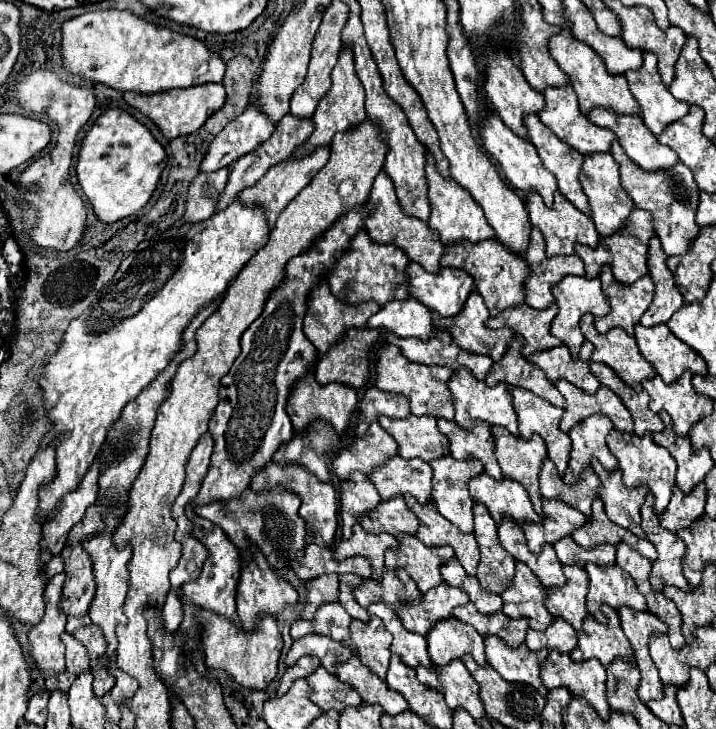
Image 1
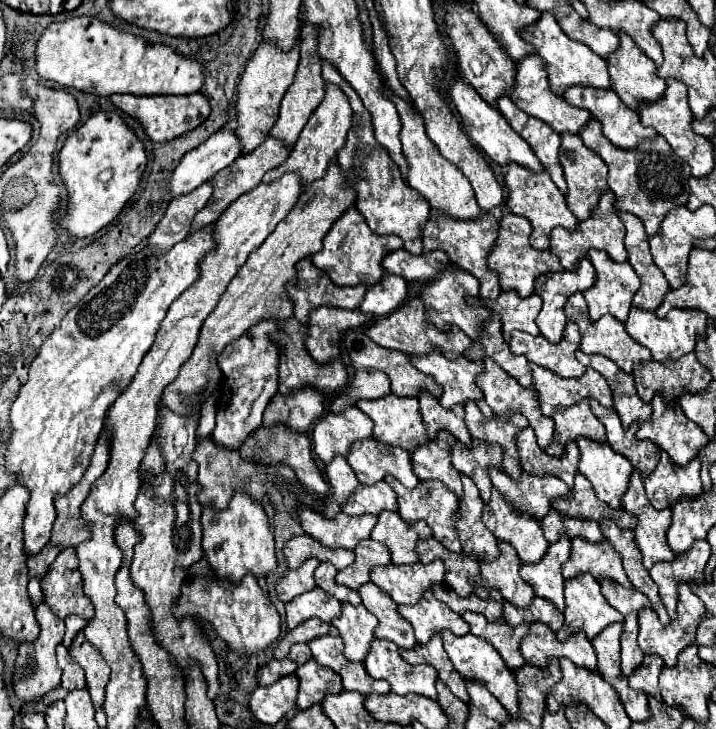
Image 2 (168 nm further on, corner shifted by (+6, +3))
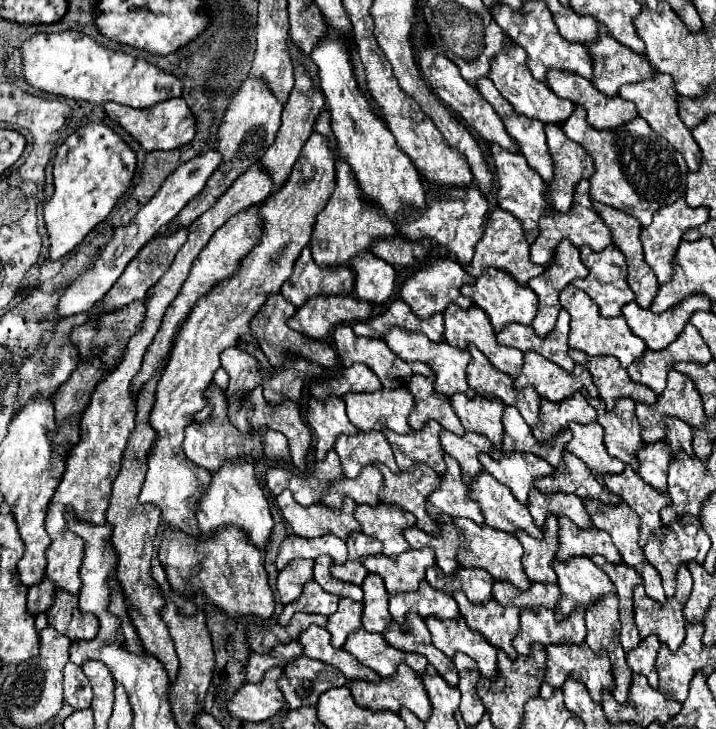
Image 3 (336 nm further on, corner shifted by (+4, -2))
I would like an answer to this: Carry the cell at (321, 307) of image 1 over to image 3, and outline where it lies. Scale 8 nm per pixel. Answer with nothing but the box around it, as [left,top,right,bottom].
[281,247,355,307]

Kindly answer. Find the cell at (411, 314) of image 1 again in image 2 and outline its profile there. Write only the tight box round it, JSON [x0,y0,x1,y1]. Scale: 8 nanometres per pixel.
[361,274,407,316]

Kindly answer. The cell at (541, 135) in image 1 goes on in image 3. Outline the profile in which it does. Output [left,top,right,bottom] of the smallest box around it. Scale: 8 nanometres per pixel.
[477,79,555,183]

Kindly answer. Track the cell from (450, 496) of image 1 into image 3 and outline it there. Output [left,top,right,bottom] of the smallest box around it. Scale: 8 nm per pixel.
[385,421,445,475]

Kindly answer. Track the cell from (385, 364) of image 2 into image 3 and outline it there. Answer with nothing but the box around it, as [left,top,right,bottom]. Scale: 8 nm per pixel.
[333,325,435,389]

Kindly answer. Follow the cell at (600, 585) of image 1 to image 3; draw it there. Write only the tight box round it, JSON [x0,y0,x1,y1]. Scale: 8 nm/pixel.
[557,517,623,563]

